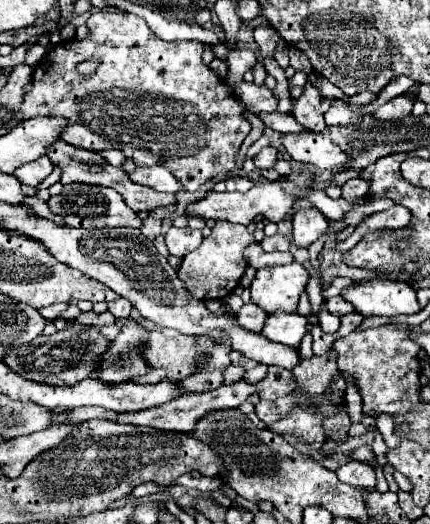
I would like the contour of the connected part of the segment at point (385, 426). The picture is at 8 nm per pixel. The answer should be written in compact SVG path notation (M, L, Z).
M380 414L375 421L387 447L389 449L394 449L394 447L397 447L400 443L400 439L394 433L394 417L388 414Z

